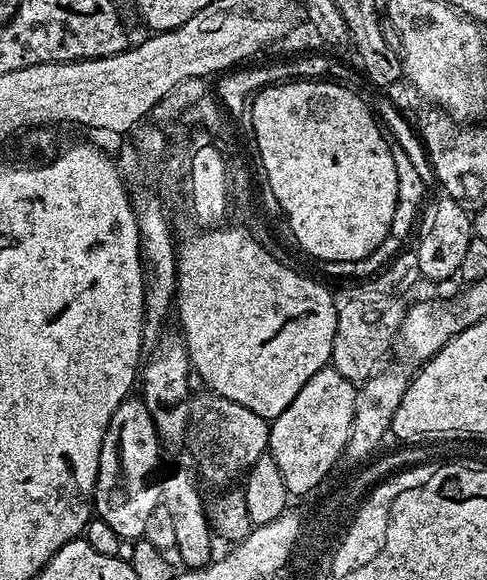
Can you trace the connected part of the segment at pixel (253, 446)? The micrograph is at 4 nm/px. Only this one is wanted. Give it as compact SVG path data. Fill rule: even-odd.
M208 390L198 391L191 397L190 420L187 426L187 440L185 448L190 452L194 469L198 477L206 484L213 486L228 487L231 481L239 479L250 470L253 463L264 457L268 451L268 438L270 432L270 421L257 413L252 412L244 405L237 404L236 401L227 400L220 394L215 394Z

